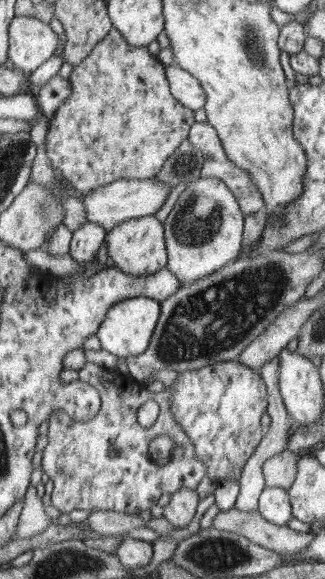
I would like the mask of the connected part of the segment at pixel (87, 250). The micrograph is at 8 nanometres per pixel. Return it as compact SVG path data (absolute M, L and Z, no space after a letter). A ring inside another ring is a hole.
M96 223L82 224L73 232L69 253L84 264L90 264L97 258L100 246L106 239L106 230Z

